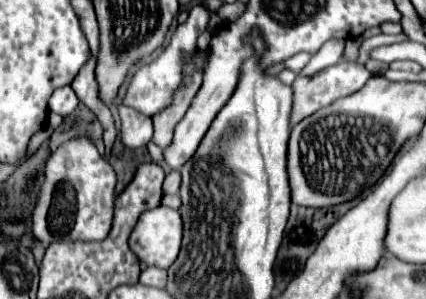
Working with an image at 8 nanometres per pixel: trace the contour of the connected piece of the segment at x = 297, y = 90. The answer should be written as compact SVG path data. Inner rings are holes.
M340 61L320 73L316 73L314 77L304 77L304 75L298 75L292 83L292 125L300 123L302 119L310 117L312 113L316 113L320 107L326 107L330 105L332 101L340 99L340 97L346 97L346 95L352 95L356 89L360 89L368 79L372 77L372 73L360 65L360 63L348 63L348 61Z

